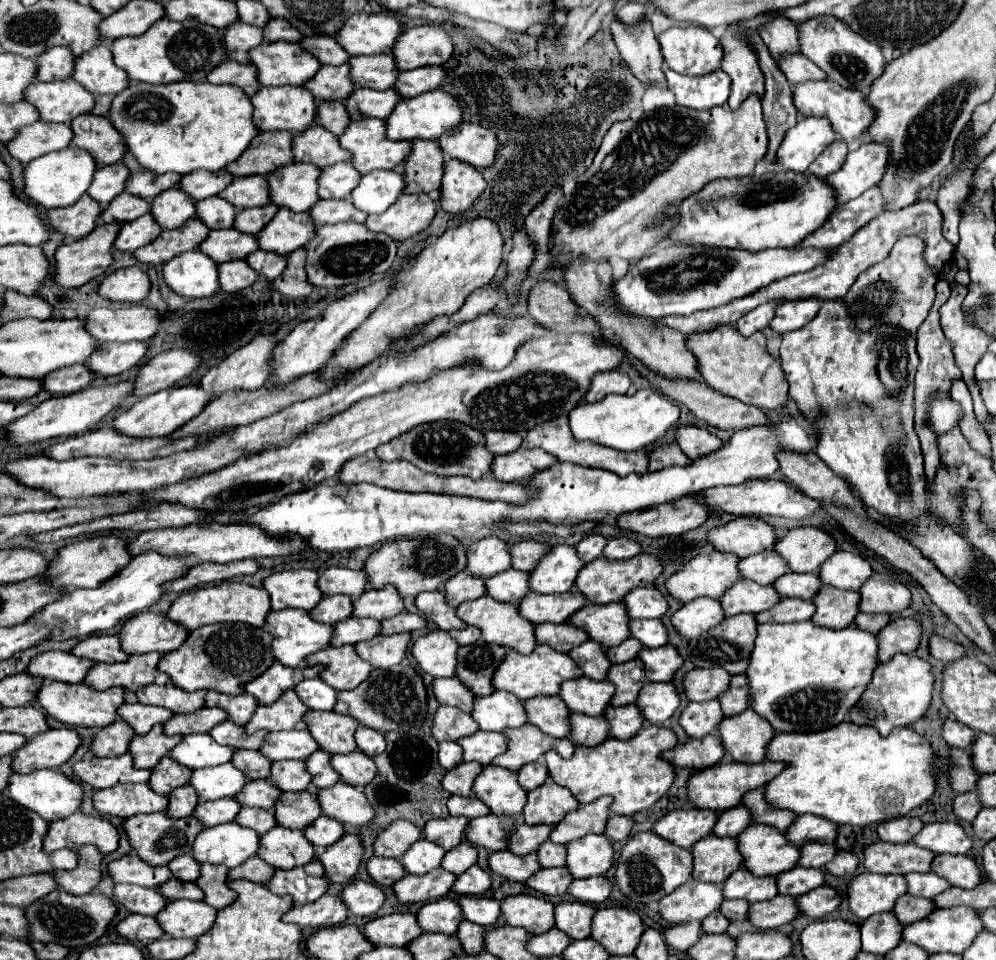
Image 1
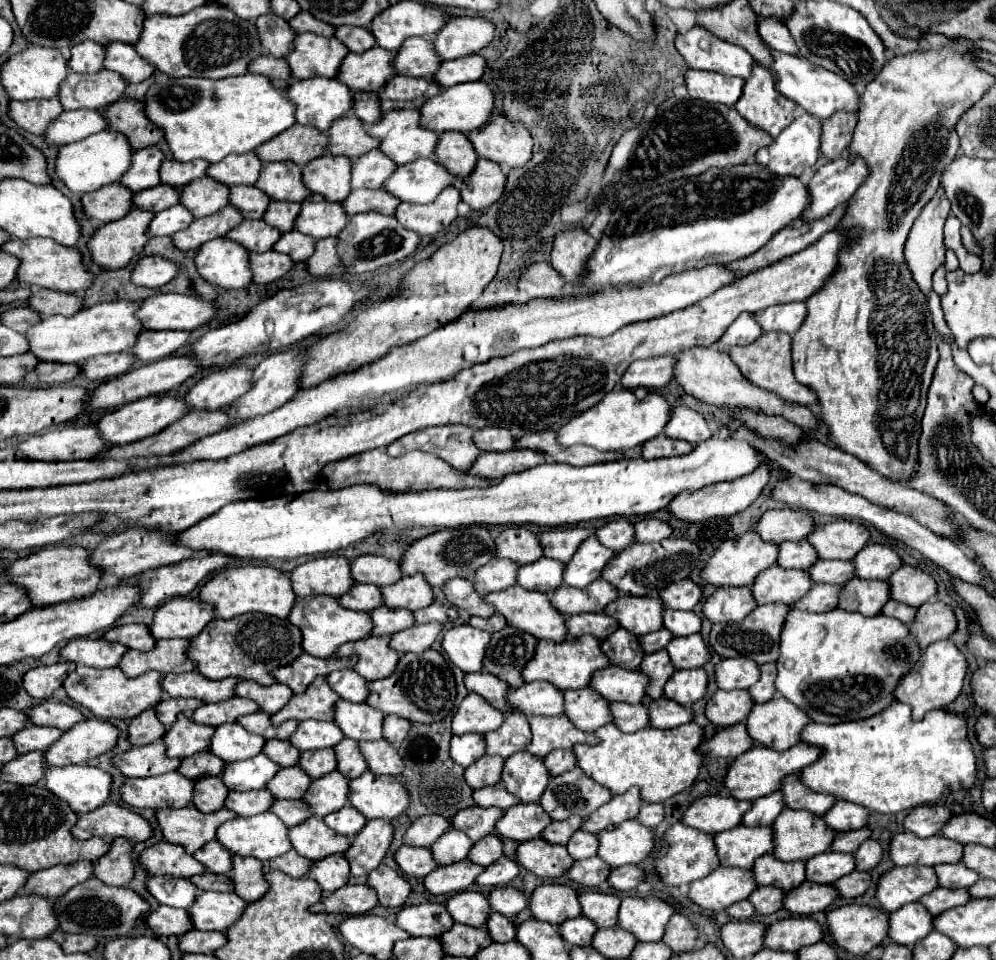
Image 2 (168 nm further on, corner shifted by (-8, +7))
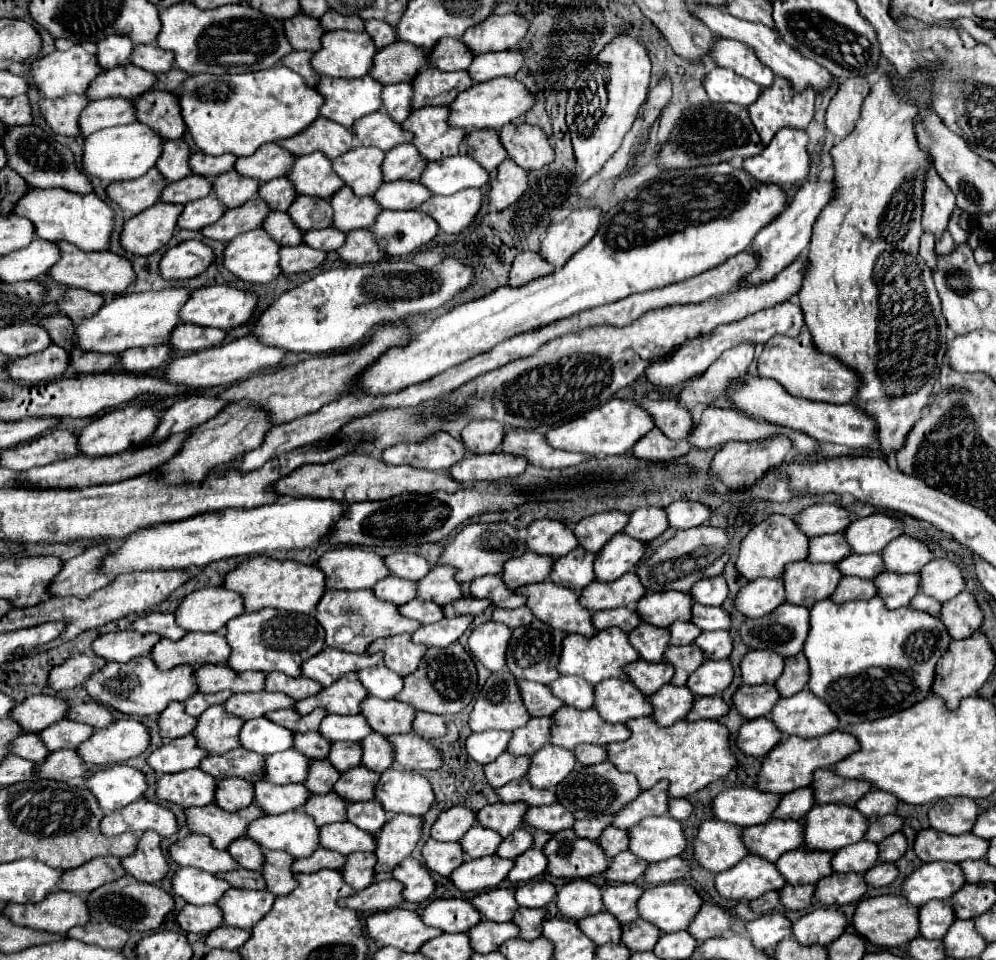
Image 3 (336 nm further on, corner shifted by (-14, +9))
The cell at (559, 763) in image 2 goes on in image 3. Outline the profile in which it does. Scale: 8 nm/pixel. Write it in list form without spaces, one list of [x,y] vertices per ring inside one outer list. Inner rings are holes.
[[[578,745],[576,747],[576,759],[582,765],[594,765],[606,761],[606,747],[602,745]]]

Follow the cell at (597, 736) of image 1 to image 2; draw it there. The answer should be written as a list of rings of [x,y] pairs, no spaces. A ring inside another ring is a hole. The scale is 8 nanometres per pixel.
[[[610,703],[612,723],[624,733],[636,733],[648,727],[648,709],[644,703],[628,705],[628,703]]]

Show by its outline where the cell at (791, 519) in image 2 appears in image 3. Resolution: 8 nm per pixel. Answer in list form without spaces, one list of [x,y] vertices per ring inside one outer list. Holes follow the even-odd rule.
[[[812,505],[804,509],[798,517],[798,525],[808,537],[818,537],[826,533],[844,531],[850,525],[850,511],[842,505]]]

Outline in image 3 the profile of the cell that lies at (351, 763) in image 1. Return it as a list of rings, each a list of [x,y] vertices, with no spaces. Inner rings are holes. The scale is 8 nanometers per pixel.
[[[416,733],[390,735],[390,741],[396,747],[396,765],[410,767],[412,771],[430,771],[442,767],[442,751]]]

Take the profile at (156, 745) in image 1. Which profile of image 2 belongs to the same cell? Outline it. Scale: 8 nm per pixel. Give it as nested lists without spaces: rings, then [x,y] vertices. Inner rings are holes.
[[[180,713],[174,725],[166,729],[162,739],[166,745],[168,757],[190,757],[198,751],[208,749],[212,733],[214,733],[214,727],[192,723],[188,717]]]

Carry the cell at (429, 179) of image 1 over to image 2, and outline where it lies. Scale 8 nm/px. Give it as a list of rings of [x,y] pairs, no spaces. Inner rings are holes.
[[[448,131],[440,133],[438,145],[436,145],[436,161],[444,165],[450,173],[456,173],[456,177],[468,177],[478,161],[478,155],[468,141],[464,133],[458,131]]]

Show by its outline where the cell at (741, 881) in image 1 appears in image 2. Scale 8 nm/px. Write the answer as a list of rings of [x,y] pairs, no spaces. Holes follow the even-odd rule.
[[[762,855],[754,861],[752,873],[756,877],[756,885],[774,885],[778,889],[794,889],[804,881],[804,861],[782,863],[772,855]]]

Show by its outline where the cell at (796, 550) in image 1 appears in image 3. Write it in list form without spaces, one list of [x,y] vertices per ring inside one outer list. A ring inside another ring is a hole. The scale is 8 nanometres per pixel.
[[[884,513],[856,519],[844,531],[854,553],[880,553],[892,539],[904,533],[904,521]]]

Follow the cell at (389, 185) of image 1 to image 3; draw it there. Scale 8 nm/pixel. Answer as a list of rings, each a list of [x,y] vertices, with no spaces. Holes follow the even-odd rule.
[[[454,155],[440,161],[430,161],[420,183],[434,195],[452,195],[468,187],[484,187],[490,175],[472,159],[472,155]]]

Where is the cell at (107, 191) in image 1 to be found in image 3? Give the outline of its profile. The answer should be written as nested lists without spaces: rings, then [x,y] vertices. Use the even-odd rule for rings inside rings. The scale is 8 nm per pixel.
[[[174,139],[164,143],[164,153],[158,159],[156,167],[160,169],[162,175],[166,175],[168,181],[178,181],[192,173],[188,159],[190,159],[190,147],[182,139]]]

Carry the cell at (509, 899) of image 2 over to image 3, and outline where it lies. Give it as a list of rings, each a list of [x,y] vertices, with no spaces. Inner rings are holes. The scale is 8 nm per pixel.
[[[528,881],[516,889],[516,901],[520,907],[546,907],[556,897],[556,887],[546,881]]]

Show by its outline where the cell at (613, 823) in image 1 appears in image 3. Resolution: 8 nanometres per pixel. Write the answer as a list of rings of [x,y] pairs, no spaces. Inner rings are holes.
[[[670,799],[670,811],[668,811],[670,817],[684,821],[690,817],[690,813],[692,813],[692,803],[688,799]]]

